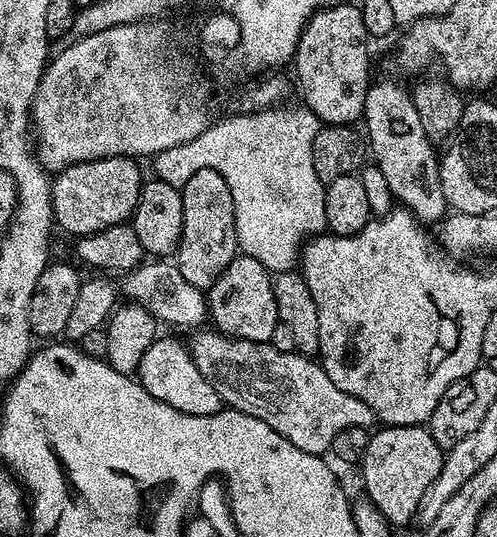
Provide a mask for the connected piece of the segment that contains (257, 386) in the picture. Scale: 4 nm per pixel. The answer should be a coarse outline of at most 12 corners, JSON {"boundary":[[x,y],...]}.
{"boundary":[[203,328],[191,359],[230,409],[301,452],[376,421],[314,357]]}

